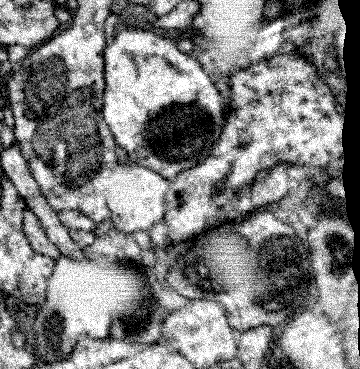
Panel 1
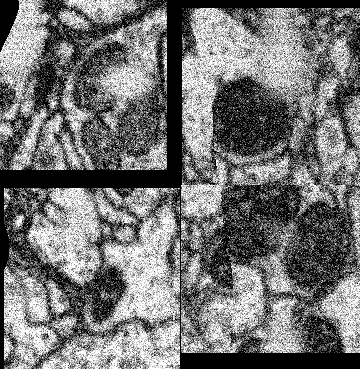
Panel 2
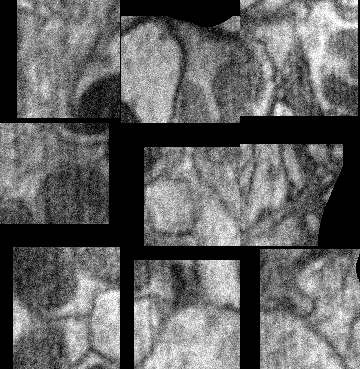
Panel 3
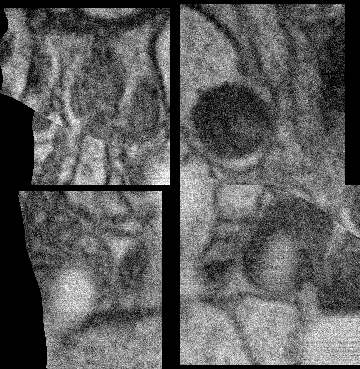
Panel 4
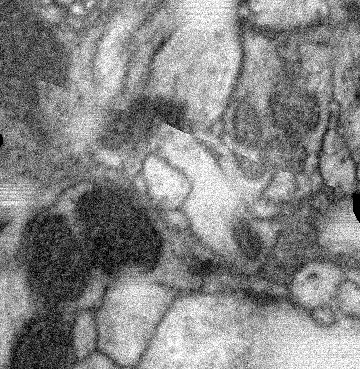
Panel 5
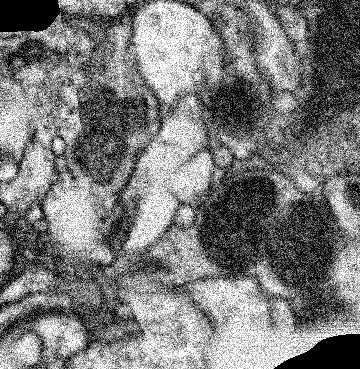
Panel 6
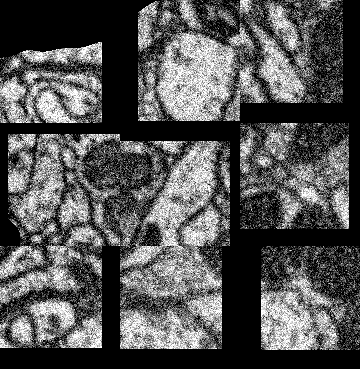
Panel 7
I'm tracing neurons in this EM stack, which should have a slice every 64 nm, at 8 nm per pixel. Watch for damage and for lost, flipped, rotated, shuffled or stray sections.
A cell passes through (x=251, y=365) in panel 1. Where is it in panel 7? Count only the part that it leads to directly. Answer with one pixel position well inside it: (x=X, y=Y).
(x=329, y=333)

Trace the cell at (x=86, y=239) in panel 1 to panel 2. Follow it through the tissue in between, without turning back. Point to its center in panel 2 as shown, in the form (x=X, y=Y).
(x=122, y=234)

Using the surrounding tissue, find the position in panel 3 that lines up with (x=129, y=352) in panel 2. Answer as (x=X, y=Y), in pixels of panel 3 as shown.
(x=232, y=340)

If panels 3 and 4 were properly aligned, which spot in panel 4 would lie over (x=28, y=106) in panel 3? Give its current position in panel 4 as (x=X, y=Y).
(x=320, y=116)

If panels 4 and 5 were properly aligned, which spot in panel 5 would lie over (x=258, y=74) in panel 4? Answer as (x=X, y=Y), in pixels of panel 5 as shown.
(x=128, y=82)

